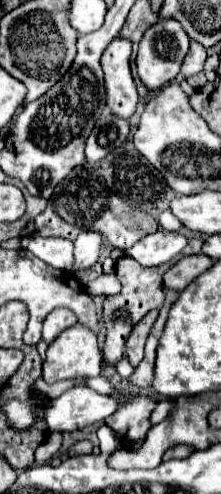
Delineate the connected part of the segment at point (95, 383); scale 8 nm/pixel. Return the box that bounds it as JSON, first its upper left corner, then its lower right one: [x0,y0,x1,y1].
[86,376,116,395]

